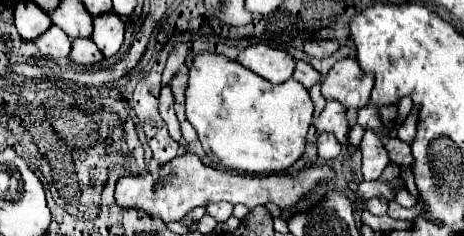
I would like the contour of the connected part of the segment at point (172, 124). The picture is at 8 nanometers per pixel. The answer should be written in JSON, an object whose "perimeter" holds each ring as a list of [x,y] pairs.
{"perimeter":[[[163,86],[163,88],[161,88],[159,114],[161,114],[161,118],[163,118],[165,124],[167,124],[169,136],[171,136],[173,140],[181,140],[181,130],[179,130],[179,122],[177,122],[175,110],[173,110],[173,94],[171,94],[169,86]]]}

